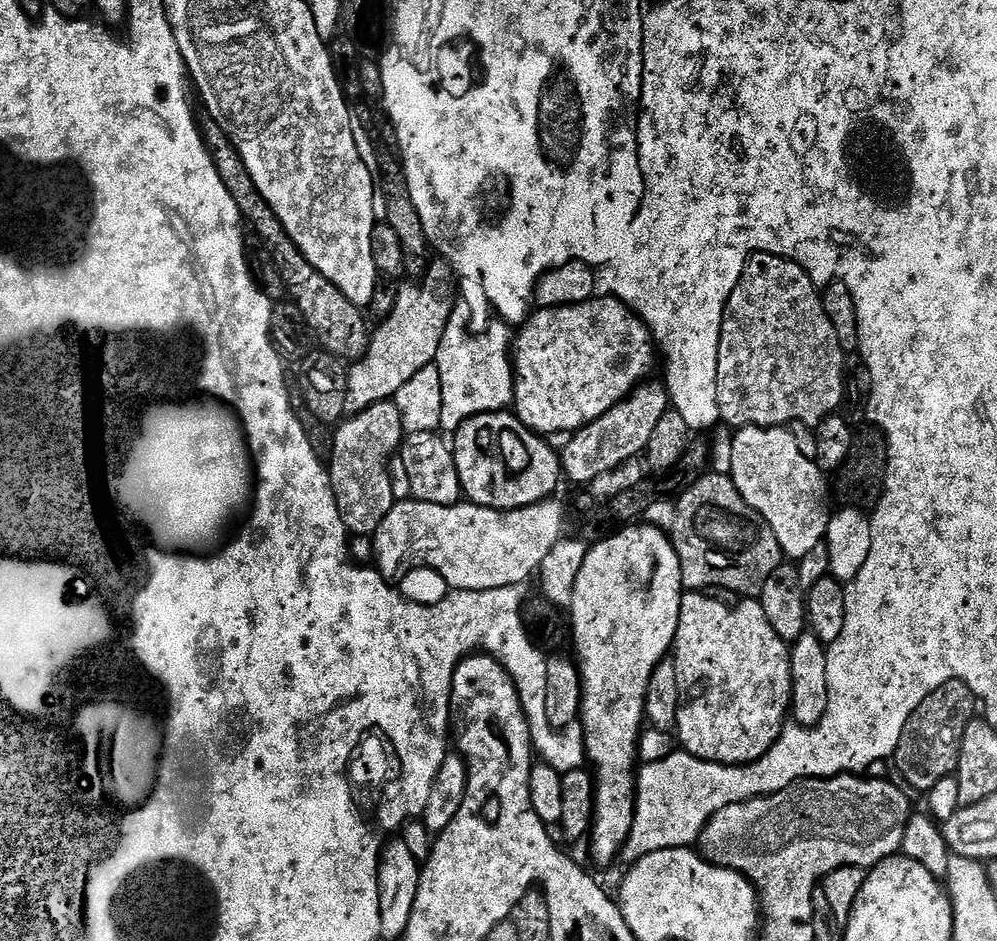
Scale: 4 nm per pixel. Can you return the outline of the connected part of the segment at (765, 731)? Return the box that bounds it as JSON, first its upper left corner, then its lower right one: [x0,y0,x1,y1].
[674,590,792,764]

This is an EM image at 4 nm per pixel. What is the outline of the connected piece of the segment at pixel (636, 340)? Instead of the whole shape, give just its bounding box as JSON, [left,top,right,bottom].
[514,294,658,438]

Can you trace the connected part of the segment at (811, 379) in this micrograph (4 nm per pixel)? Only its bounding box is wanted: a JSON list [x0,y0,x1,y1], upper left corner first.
[718,255,846,430]

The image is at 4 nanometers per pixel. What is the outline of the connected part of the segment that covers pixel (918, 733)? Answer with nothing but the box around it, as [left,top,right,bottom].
[894,680,978,794]

